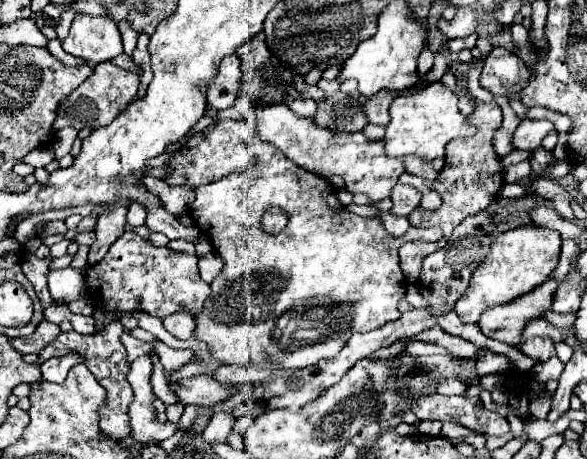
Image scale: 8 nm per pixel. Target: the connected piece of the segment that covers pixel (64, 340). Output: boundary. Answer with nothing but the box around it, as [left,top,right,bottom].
[38,321,134,439]

